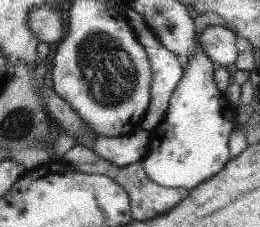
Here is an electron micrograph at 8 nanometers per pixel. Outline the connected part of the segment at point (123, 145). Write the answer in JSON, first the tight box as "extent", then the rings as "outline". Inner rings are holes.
{"extent":[91,128,149,167],"outline":[[[140,128],[129,135],[103,137],[95,135],[91,151],[116,167],[141,163],[149,153],[149,132]]]}

